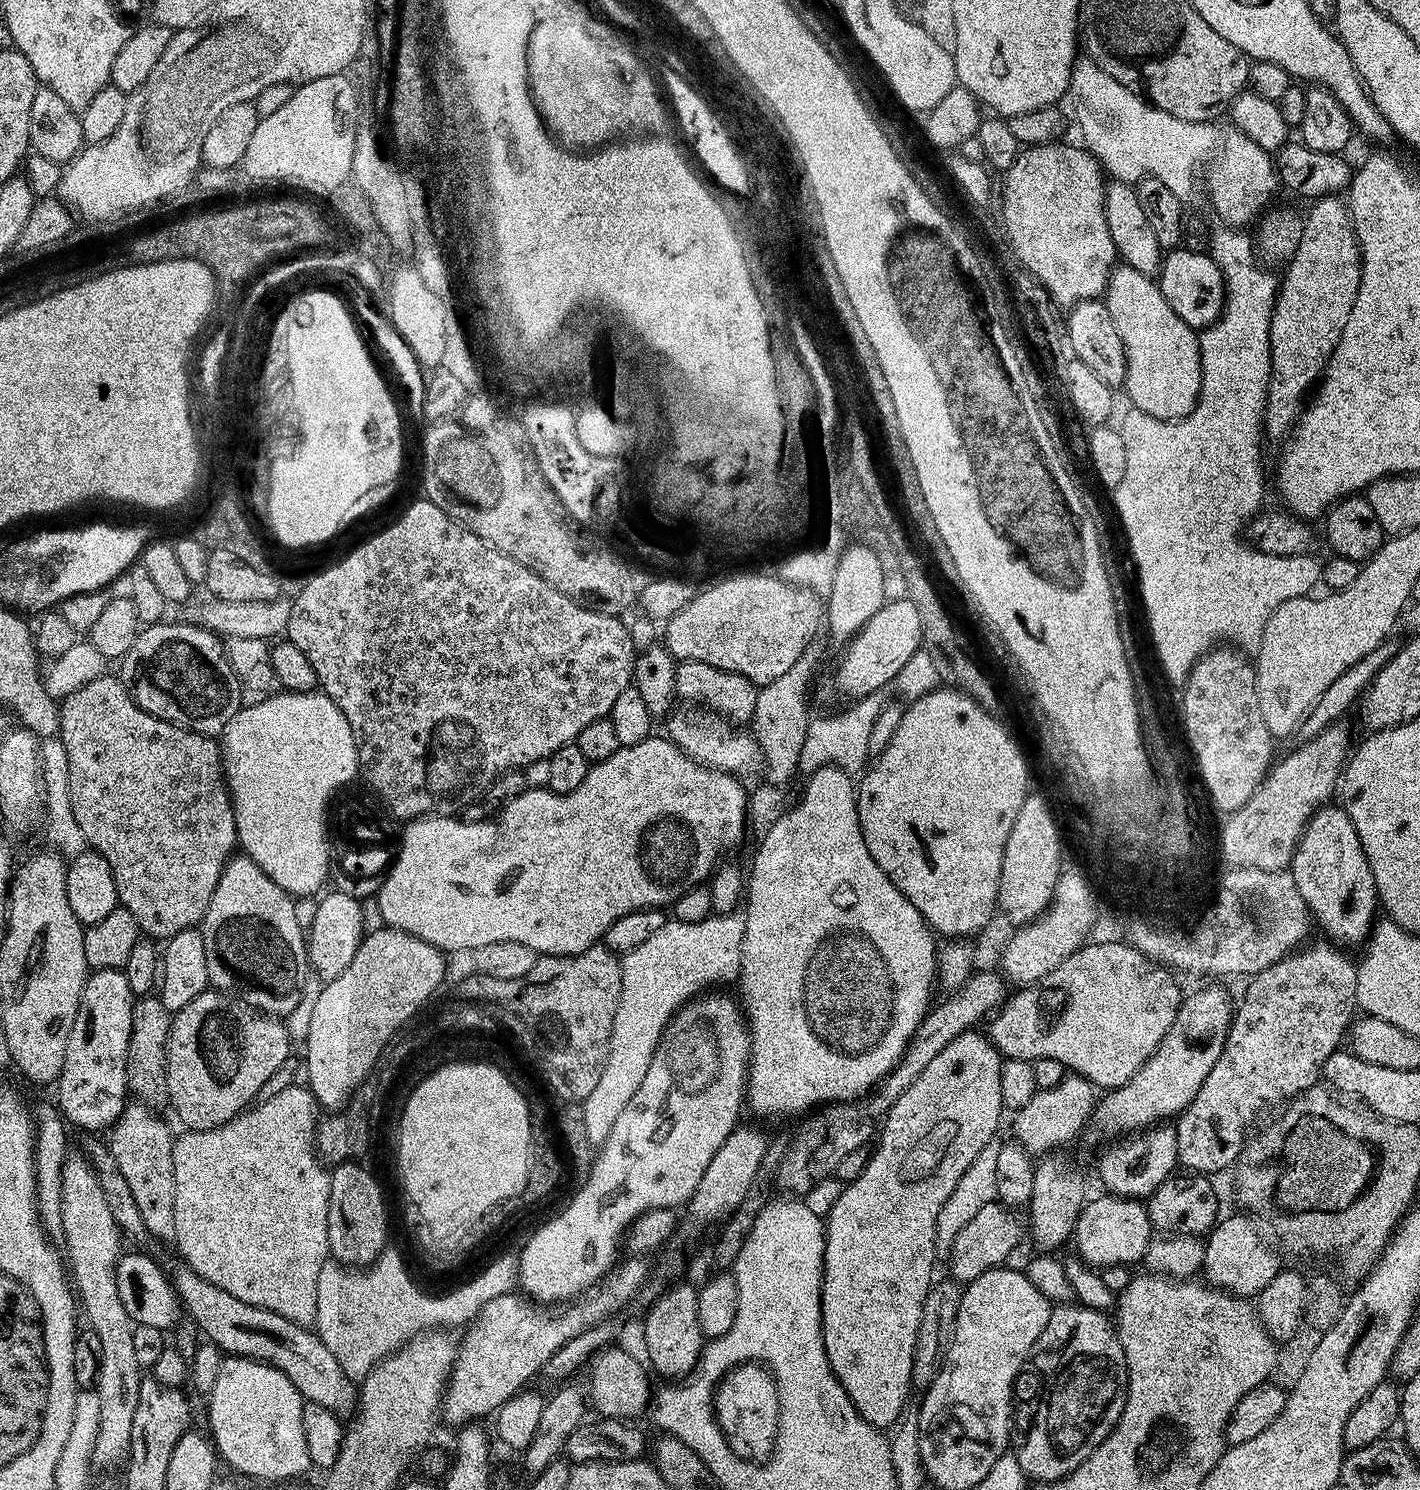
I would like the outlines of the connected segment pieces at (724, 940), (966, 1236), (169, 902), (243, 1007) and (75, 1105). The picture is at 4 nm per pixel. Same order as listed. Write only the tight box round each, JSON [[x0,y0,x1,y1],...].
[[582,918,744,1146],[946,1202,1026,1286],[58,674,238,941],[168,990,294,1132],[58,968,133,1134]]

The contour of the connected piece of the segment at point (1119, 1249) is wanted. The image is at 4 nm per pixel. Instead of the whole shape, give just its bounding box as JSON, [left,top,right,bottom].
[1075,1194,1154,1270]

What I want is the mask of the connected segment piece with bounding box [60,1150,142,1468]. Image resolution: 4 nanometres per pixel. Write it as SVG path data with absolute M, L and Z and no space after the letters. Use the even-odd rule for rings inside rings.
M69 1151L62 1166L62 1226L66 1264L74 1283L82 1312L88 1315L87 1327L92 1328L102 1341L102 1366L98 1370L95 1393L100 1402L98 1434L94 1438L93 1461L104 1468L125 1459L130 1446L130 1426L134 1422L134 1410L138 1407L138 1390L142 1370L134 1355L134 1330L137 1324L126 1314L122 1297L118 1294L116 1264L120 1261L122 1233L110 1212L110 1202L102 1190L102 1182L92 1169L83 1151Z

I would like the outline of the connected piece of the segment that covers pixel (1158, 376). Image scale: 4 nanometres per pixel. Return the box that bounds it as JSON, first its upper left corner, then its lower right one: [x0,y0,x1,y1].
[1106,266,1204,420]

